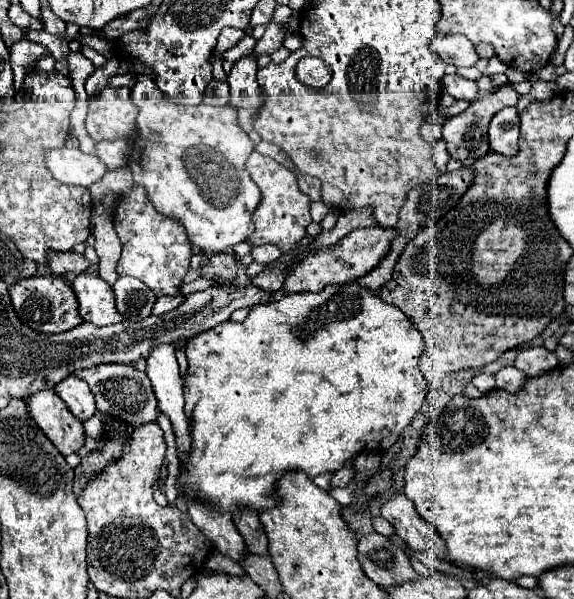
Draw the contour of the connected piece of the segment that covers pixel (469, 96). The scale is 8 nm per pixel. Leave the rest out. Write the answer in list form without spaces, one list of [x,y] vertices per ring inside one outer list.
[[[452,74],[452,76],[444,76],[442,78],[442,86],[444,86],[444,92],[448,92],[452,98],[466,98],[466,100],[474,100],[476,94],[480,92],[476,82],[474,80],[468,80],[468,78],[462,78],[458,74]]]

